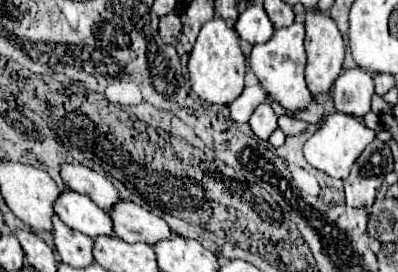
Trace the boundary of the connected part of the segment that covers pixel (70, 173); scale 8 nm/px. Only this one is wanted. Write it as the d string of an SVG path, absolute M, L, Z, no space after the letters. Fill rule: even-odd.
M82 164L60 166L60 176L70 190L90 196L90 200L106 212L110 212L112 204L116 204L120 200L112 182L108 182L102 174L90 170Z

